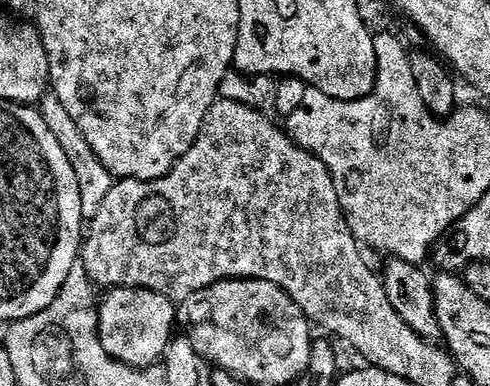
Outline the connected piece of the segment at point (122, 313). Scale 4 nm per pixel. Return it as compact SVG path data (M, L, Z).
M120 286L109 291L106 299L100 302L98 312L98 336L103 347L115 360L132 367L150 368L163 357L172 339L170 325L176 322L176 306L171 299L150 290L135 290L133 286Z

